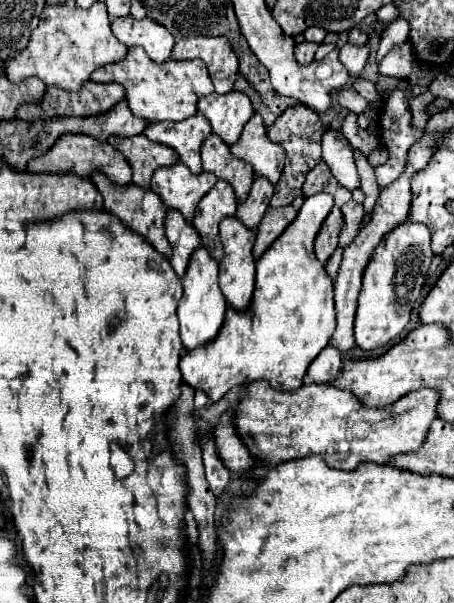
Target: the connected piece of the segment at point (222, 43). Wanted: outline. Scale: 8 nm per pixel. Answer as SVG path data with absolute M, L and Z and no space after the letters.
M184 38L180 42L176 42L174 50L172 50L172 60L194 60L200 58L206 62L210 78L214 82L216 94L228 94L234 90L234 82L238 76L238 56L234 54L230 42L226 38Z

